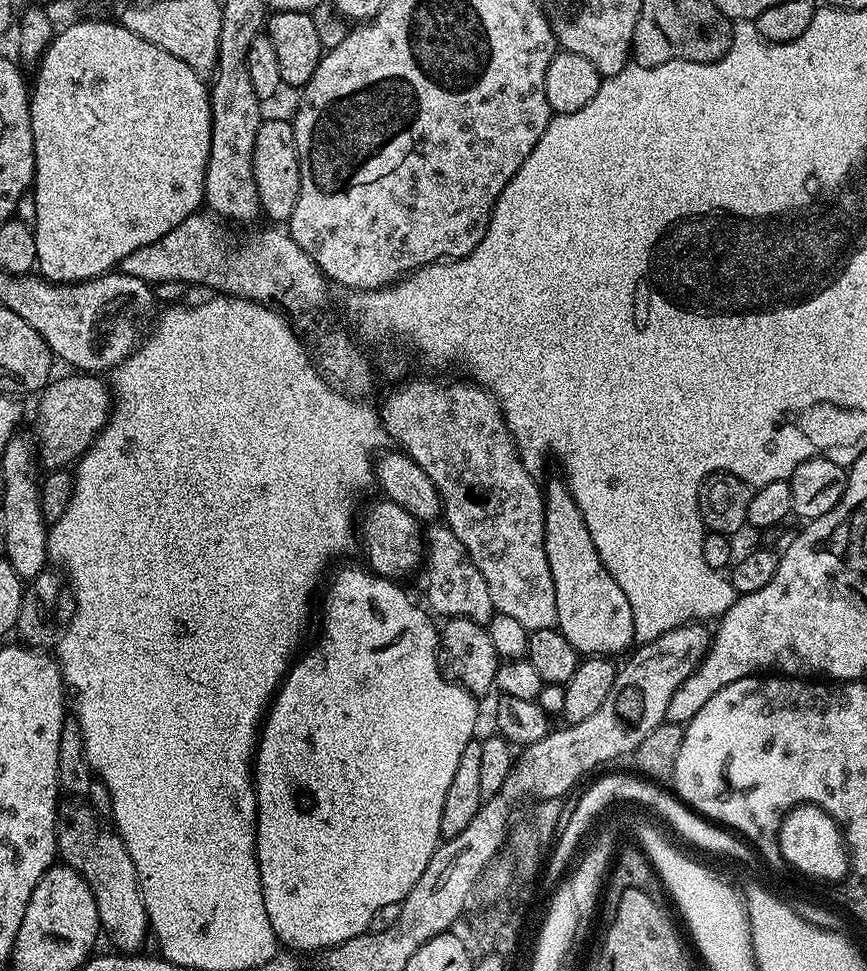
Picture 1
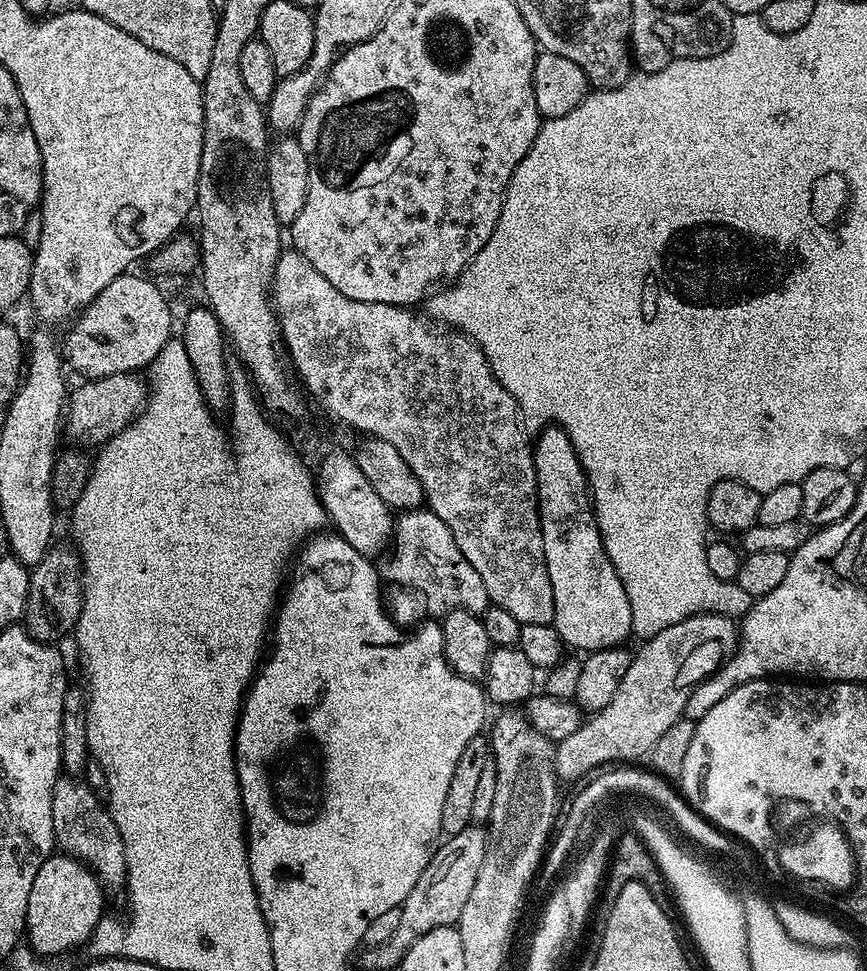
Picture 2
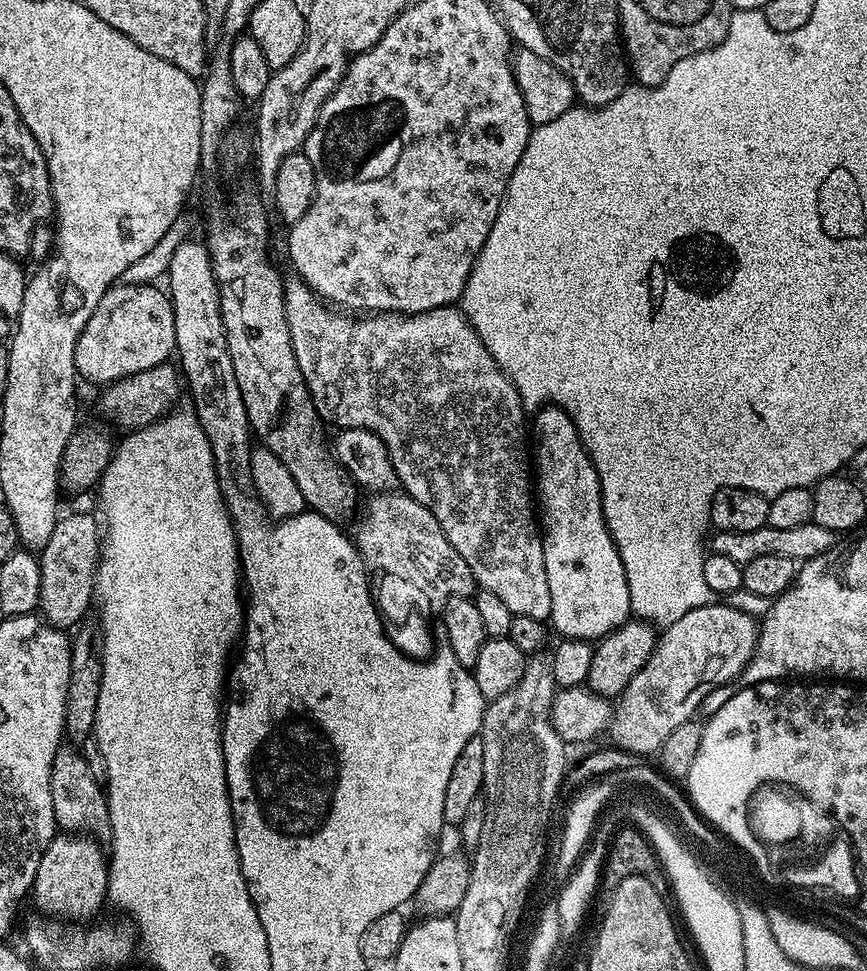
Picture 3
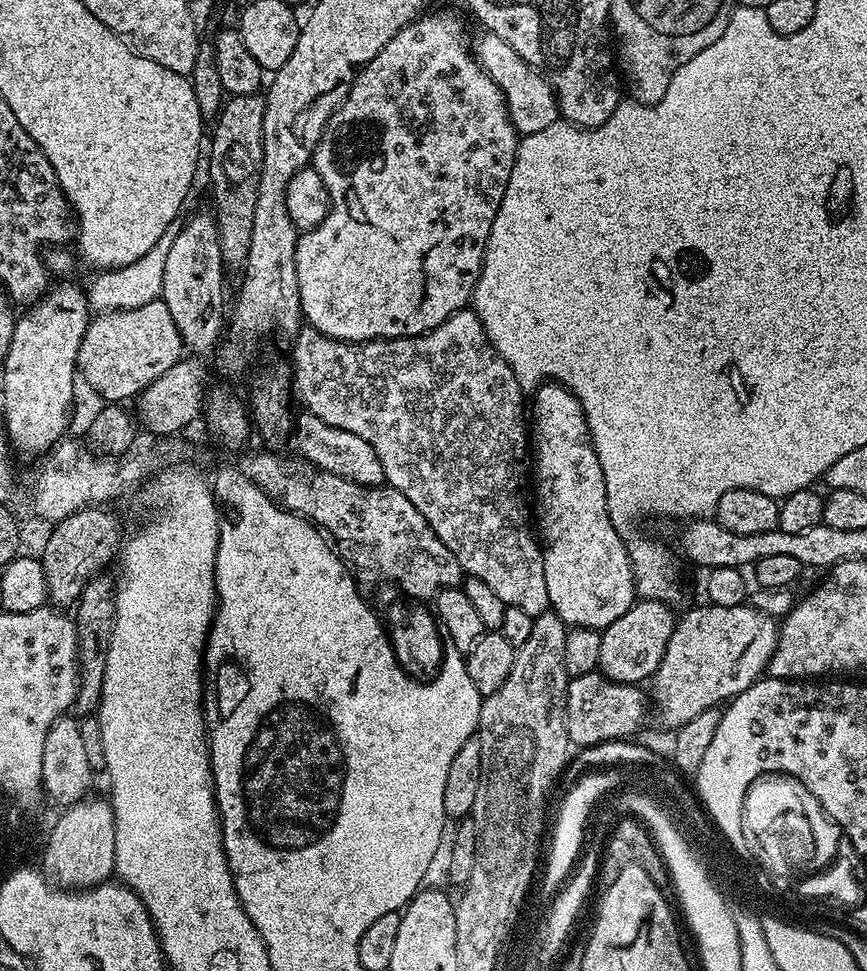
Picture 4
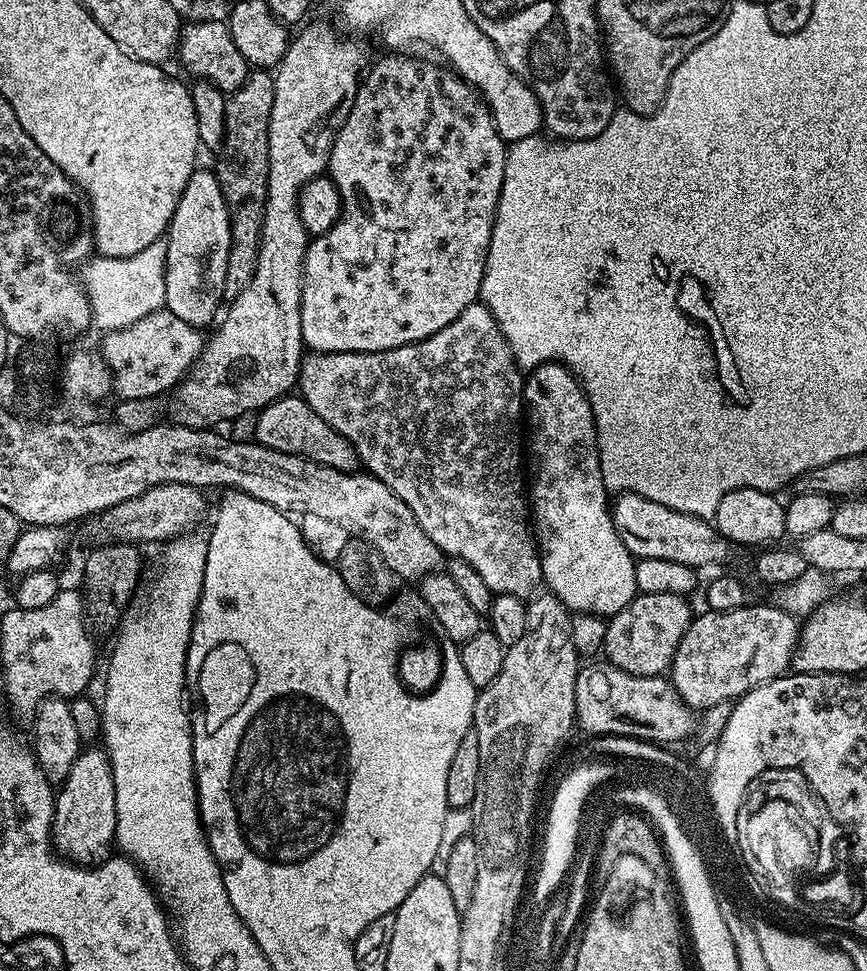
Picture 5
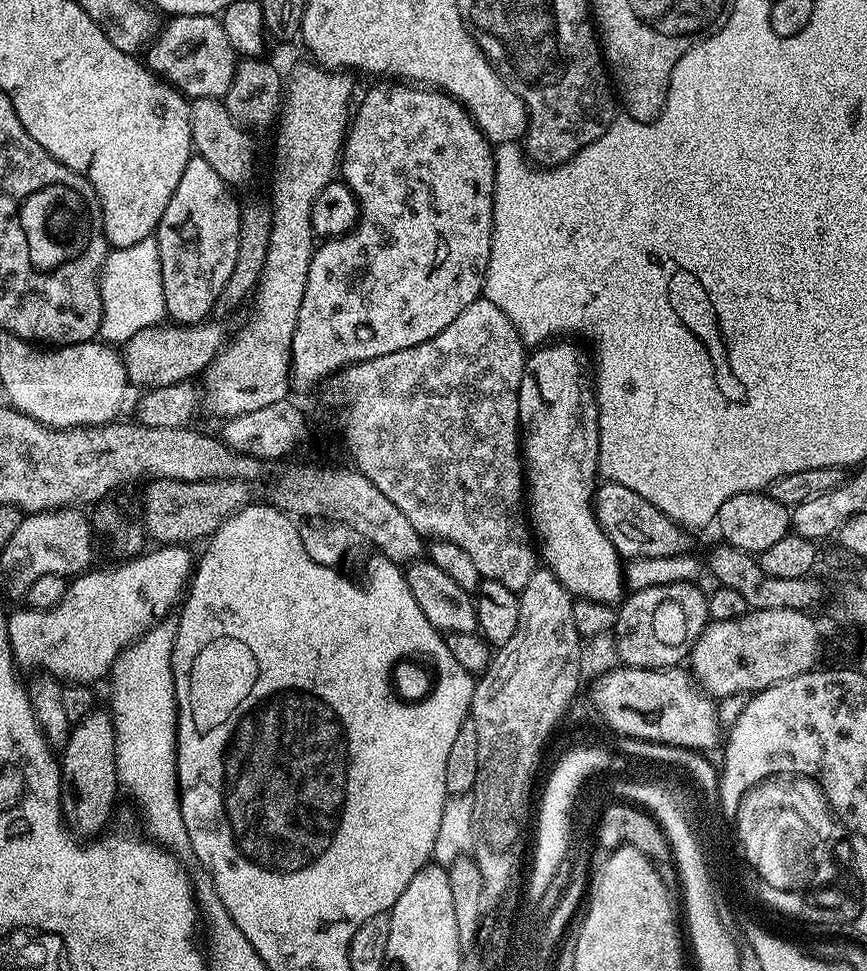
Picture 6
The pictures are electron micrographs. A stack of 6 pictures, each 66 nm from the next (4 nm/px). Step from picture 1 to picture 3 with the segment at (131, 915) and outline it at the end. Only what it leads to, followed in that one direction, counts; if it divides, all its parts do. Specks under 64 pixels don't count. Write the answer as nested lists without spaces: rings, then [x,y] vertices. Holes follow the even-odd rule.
[[[61,746],[54,754],[50,774],[50,794],[54,798],[54,818],[57,829],[68,834],[91,834],[93,837],[111,837],[112,827],[108,817],[108,797],[101,784],[94,780],[86,766],[86,758],[72,746]]]

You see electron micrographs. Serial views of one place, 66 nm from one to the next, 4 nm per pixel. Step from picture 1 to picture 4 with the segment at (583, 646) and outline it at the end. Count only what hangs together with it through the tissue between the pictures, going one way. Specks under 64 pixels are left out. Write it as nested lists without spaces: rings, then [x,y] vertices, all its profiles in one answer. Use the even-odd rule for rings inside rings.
[[[545,382],[531,393],[530,440],[534,445],[534,516],[538,521],[539,535],[545,541],[552,540],[543,549],[546,594],[551,611],[566,626],[606,629],[610,622],[622,618],[622,614],[636,603],[636,583],[628,545],[610,522],[606,478],[598,454],[592,449],[586,414],[580,399],[563,384]]]

